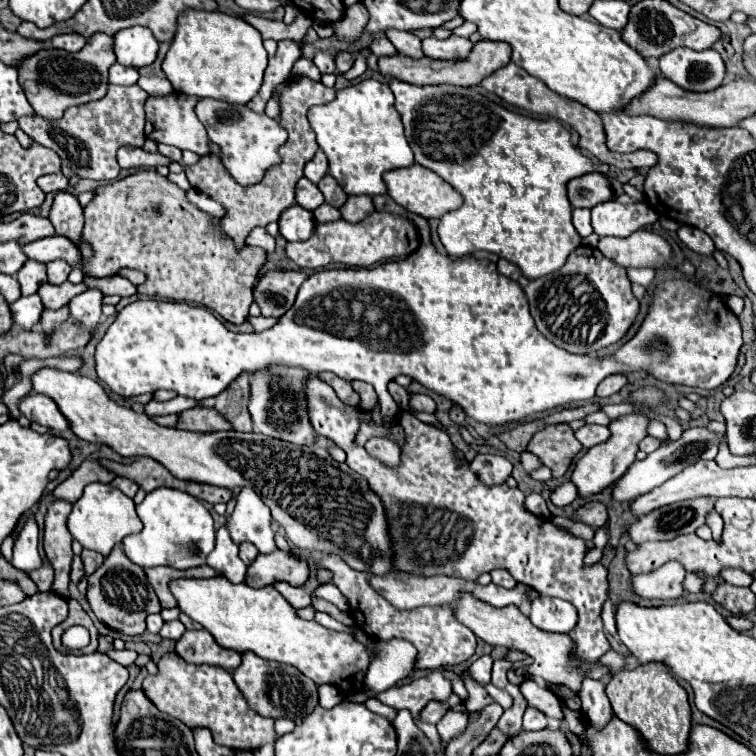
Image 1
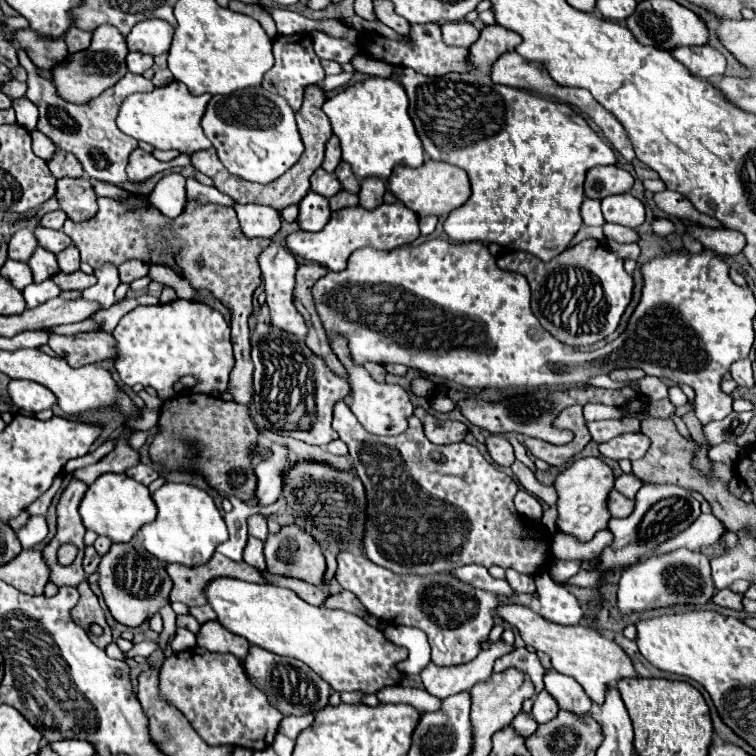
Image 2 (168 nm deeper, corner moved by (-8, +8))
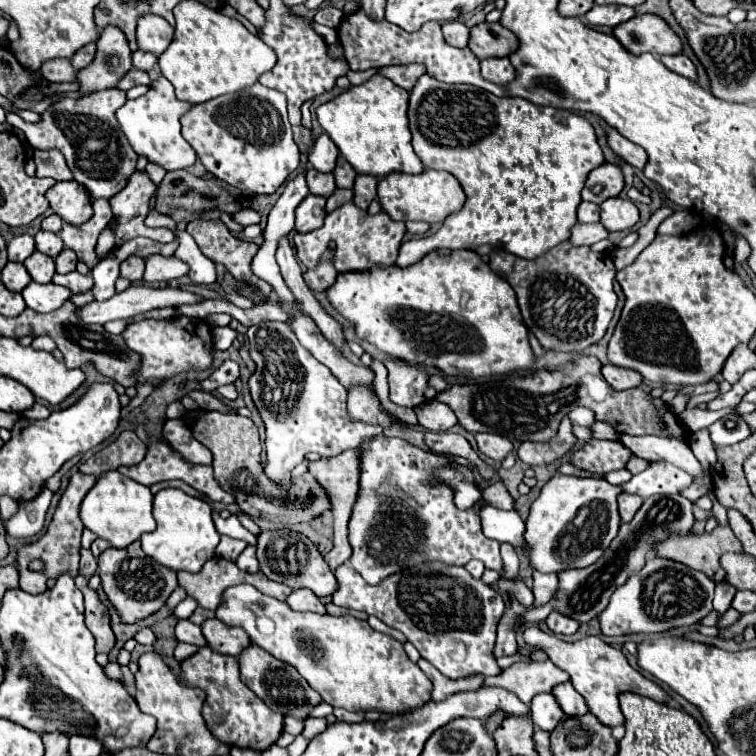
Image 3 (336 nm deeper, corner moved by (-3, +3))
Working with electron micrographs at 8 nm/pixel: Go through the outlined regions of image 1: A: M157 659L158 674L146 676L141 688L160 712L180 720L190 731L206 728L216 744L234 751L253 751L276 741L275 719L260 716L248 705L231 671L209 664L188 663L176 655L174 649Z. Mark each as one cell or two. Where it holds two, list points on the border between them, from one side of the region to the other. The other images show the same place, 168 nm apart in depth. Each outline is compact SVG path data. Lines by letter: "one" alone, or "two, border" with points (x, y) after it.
A: one

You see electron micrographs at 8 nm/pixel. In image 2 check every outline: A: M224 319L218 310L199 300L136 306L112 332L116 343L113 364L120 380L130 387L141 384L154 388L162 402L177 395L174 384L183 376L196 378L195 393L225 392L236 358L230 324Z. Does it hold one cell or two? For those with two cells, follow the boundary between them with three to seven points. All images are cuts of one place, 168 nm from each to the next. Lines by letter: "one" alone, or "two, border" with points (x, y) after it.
A: one

